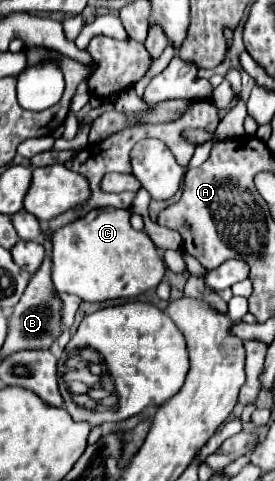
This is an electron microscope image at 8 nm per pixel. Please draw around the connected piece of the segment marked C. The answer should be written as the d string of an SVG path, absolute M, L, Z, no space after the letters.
M103 207L87 213L83 219L77 219L59 231L53 233L53 283L59 293L71 293L81 297L83 301L107 301L107 299L129 299L137 297L149 289L155 289L165 273L167 265L155 247L155 243L149 239L147 233L135 231L129 223L129 211L125 209L113 209Z

